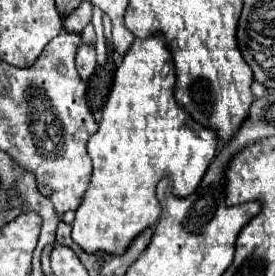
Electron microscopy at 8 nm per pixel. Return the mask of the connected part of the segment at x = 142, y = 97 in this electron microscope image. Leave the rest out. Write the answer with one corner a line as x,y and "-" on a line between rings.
151,36
145,40
135,38
129,52
123,56
123,62
115,71
115,81
111,94
103,108
103,118
99,122
97,134
89,138
87,152
93,160
93,174
89,188
83,196
81,206
75,212
73,222
73,242
85,252
107,252
123,254
129,248
129,242
137,238
143,230
151,228
161,214
159,200
155,196
157,182
163,176
171,178
175,196
189,196
197,190
205,170
217,154
217,134
209,128
197,124
173,98
175,88
175,66
171,52
161,36

